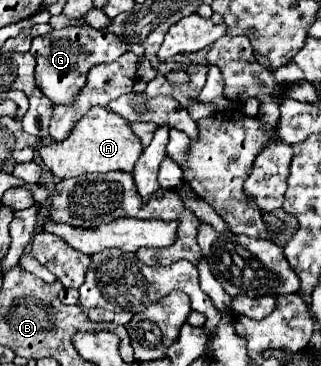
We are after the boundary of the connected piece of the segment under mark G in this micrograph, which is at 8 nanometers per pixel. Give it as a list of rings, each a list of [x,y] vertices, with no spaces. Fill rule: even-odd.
[[[64,27],[60,31],[50,31],[32,41],[30,53],[36,57],[36,85],[54,105],[72,105],[74,97],[82,91],[88,71],[98,63],[116,61],[128,47],[116,35],[82,27]]]

